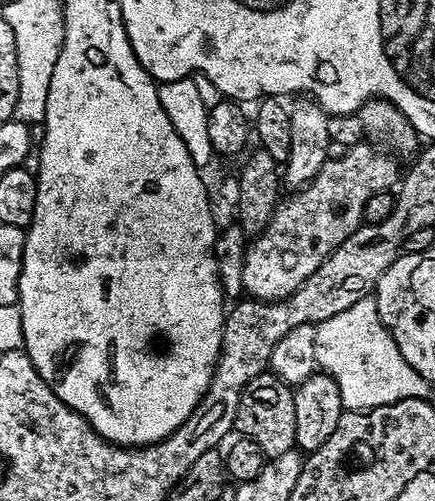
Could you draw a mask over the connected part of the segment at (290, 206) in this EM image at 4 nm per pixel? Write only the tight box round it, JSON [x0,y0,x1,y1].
[243,141,400,302]

